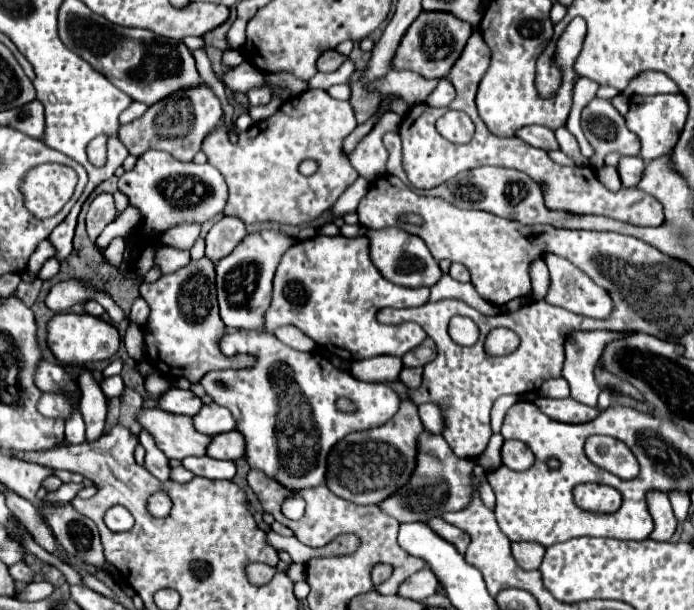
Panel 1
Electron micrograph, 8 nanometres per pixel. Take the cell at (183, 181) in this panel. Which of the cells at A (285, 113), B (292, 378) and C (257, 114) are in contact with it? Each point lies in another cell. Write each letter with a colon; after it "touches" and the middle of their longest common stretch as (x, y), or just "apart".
A: touches (224, 181)
B: apart
C: apart

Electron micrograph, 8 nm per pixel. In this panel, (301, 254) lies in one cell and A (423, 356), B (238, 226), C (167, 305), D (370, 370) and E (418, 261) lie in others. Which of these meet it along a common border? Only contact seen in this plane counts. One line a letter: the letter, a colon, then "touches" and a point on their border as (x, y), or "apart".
A: touches (414, 347)
B: apart
C: apart
D: touches (375, 355)
E: touches (383, 275)

